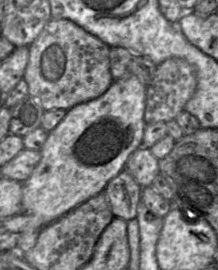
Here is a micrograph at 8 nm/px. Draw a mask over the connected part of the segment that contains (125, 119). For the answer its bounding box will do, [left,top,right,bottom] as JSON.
[22,76,147,226]

